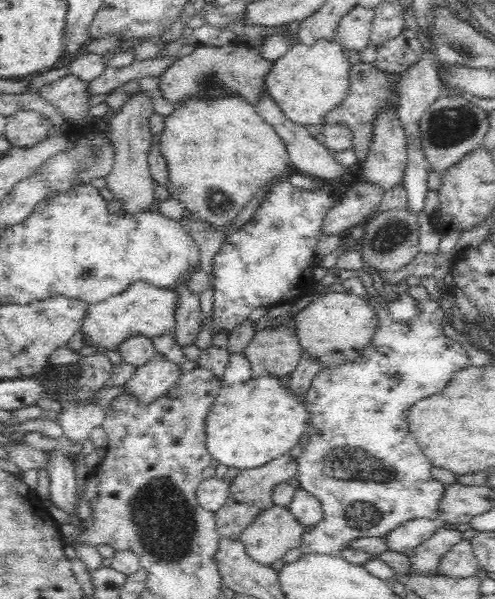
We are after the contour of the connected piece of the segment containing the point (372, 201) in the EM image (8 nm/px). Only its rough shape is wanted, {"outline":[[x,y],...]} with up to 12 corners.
{"outline":[[350,184],[323,220],[322,235],[344,235],[375,214],[384,193]]}

